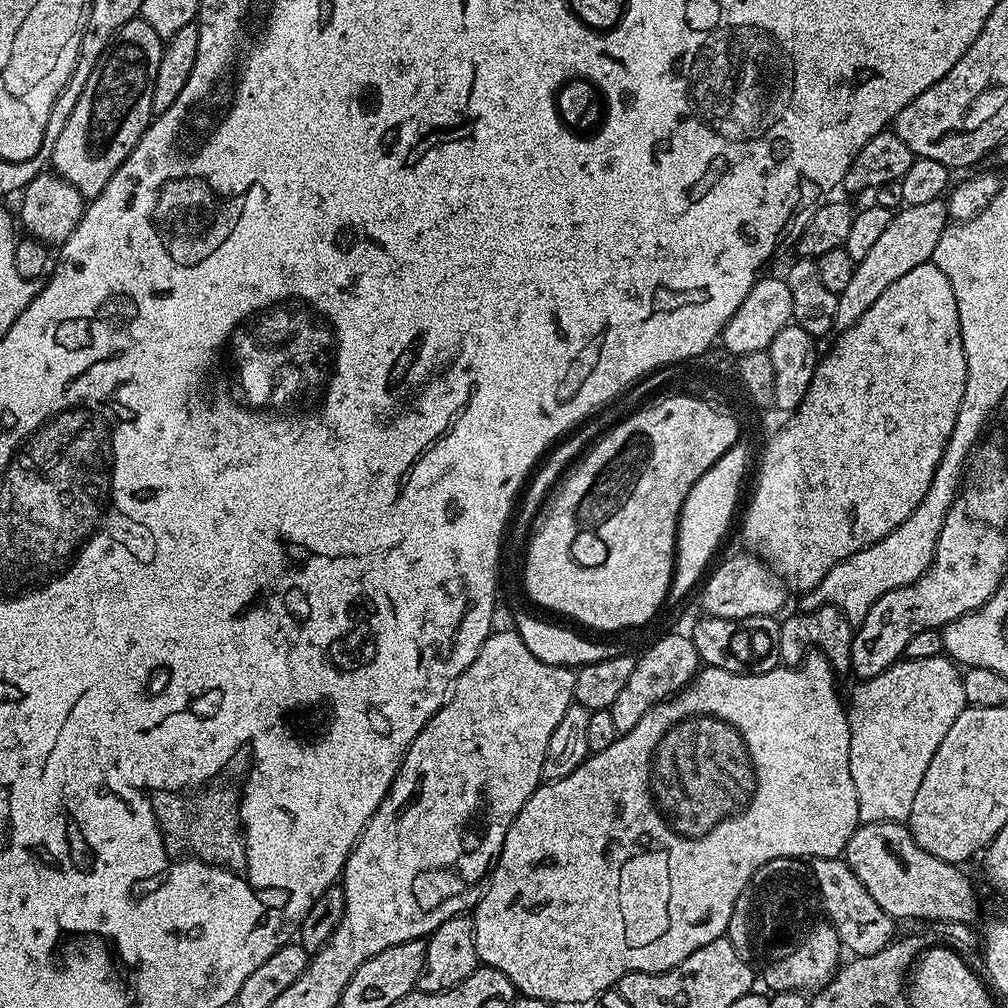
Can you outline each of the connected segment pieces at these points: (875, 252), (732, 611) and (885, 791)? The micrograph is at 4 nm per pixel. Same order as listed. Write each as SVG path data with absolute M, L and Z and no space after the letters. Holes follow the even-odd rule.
M943 199L934 202L922 202L922 206L904 206L893 215L890 226L874 242L874 246L866 254L866 258L856 261L856 288L864 292L864 296L878 296L902 274L910 271L914 265L927 261L932 255L932 245L938 242L938 238L944 233L950 223L948 206ZM900 236L909 236L912 241L904 244Z
M747 555L732 556L720 565L717 563L707 573L699 589L703 615L742 622L751 616L776 616L779 613L779 608L784 604L784 592L786 593L784 581L759 556Z
M942 655L934 658L914 658L913 660L901 658L886 670L882 670L882 674L869 680L860 680L857 683L857 688L852 692L852 704L850 700L847 709L850 722L850 778L854 778L854 790L858 794L858 814L861 824L873 824L874 822L899 824L907 821L910 806L914 806L914 798L918 795L918 786L922 782L922 777L926 775L926 766L930 766L930 758L934 758L934 750L938 750L938 746L942 746L942 738L946 738L950 726L954 726L954 718L958 718L958 714L962 714L962 710L969 707L966 702L966 690L962 690L963 681L961 669L947 655Z

